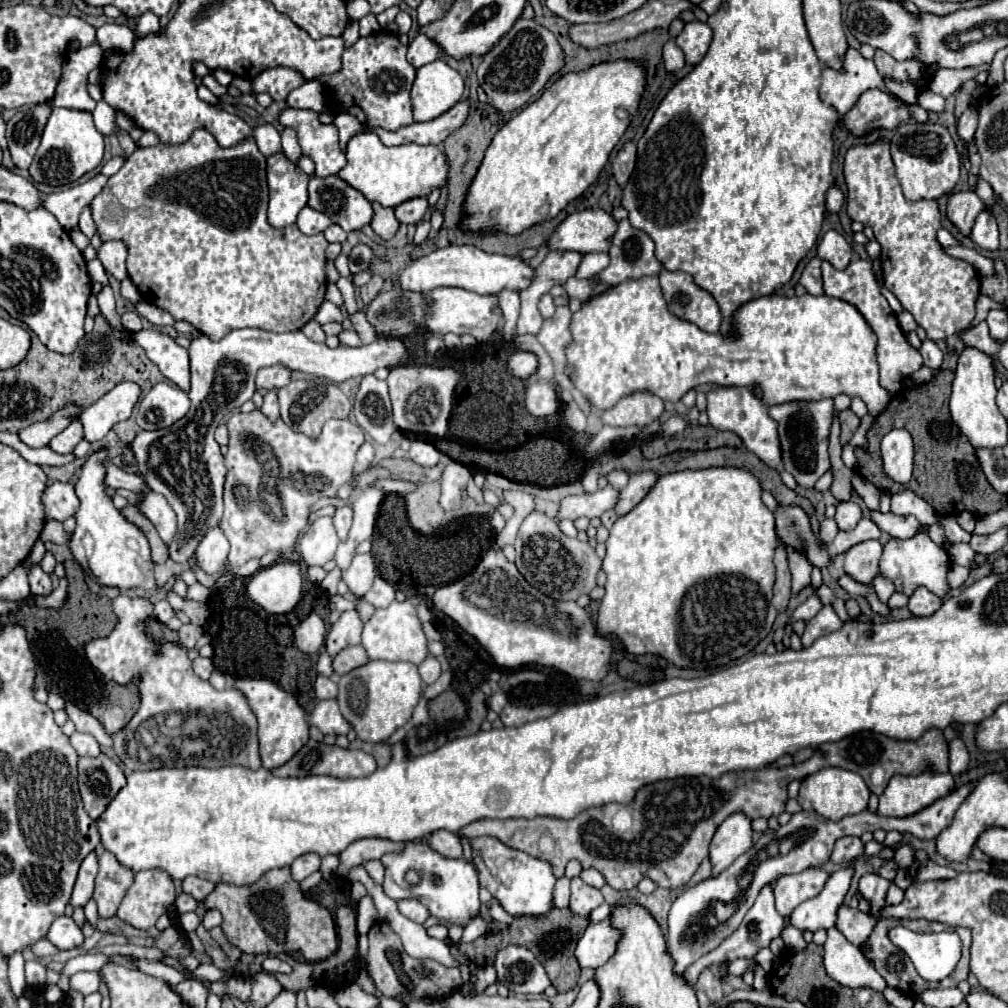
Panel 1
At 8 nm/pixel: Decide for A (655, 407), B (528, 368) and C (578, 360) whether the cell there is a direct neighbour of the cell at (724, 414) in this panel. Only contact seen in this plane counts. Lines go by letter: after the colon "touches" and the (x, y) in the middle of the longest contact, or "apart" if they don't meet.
A: apart
B: apart
C: touches (745, 387)

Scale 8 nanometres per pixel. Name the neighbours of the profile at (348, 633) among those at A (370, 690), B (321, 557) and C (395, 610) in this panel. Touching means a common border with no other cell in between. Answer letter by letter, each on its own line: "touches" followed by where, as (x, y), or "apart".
A: apart
B: apart
C: touches (361, 632)

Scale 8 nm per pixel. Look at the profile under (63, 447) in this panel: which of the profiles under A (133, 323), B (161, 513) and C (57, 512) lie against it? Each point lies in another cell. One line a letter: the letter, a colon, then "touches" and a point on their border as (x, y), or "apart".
A: apart
B: apart
C: apart

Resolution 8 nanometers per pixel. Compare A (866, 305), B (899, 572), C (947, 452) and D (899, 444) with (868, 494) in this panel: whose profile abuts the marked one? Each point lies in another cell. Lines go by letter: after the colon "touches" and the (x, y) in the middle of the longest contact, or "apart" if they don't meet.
A: apart
B: apart
C: touches (869, 481)
D: apart

